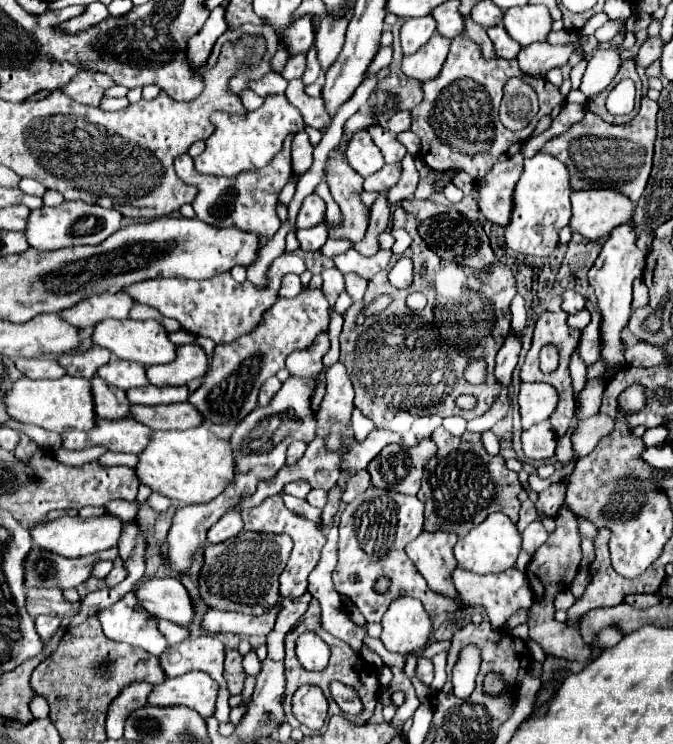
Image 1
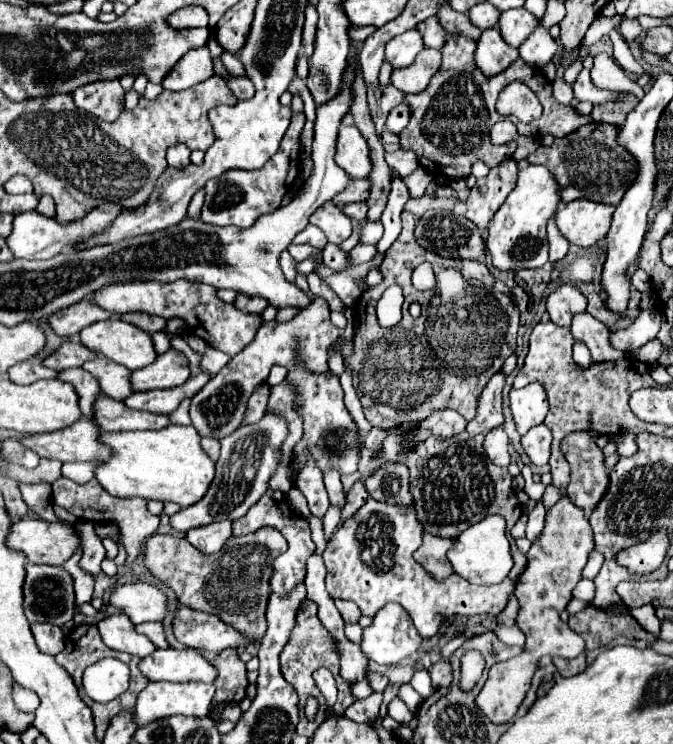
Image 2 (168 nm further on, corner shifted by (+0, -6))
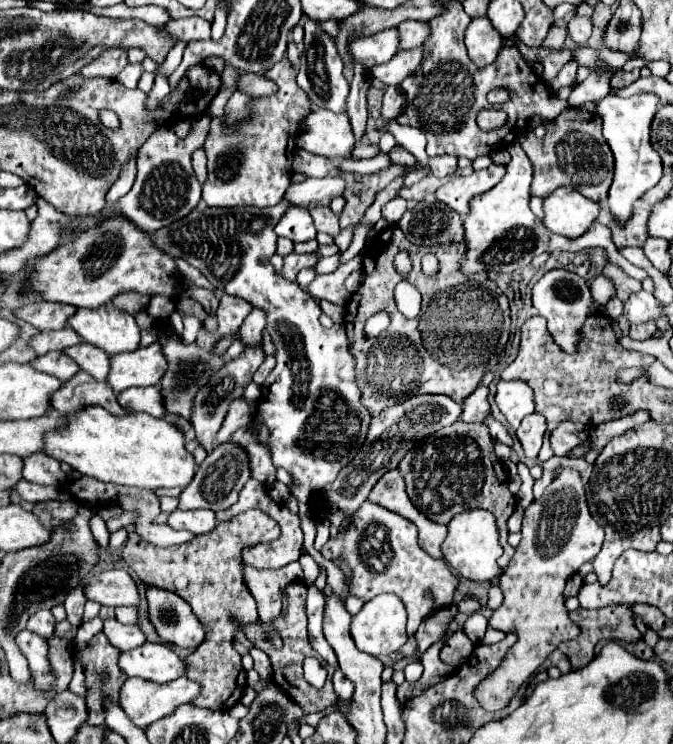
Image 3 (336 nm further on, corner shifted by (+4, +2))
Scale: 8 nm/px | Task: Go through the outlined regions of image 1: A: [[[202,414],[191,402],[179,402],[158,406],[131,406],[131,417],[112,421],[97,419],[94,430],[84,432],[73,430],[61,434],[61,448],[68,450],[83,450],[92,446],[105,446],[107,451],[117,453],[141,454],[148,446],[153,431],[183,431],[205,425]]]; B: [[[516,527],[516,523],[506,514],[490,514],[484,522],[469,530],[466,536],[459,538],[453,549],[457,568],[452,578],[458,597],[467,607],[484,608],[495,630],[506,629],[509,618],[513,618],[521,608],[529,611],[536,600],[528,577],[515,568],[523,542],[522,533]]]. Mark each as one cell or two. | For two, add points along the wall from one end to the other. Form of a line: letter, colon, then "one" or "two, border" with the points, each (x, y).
A: two, border (131, 417), (143, 422), (152, 431)
B: two, border (457, 567), (459, 566), (475, 573), (499, 572), (508, 567), (514, 567)

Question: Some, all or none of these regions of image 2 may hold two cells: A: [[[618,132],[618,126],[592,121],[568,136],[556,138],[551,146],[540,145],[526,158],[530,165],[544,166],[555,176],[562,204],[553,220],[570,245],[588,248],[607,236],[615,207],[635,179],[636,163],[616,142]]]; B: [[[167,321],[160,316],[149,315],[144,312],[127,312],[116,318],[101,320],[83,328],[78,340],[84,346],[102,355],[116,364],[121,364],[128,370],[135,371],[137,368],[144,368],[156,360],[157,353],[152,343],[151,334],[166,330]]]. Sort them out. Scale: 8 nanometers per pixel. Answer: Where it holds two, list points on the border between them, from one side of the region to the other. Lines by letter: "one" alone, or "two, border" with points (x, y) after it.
A: two, border (562, 204), (572, 199), (584, 197), (593, 201), (608, 203), (614, 207)
B: two, border (117, 317), (133, 323), (150, 334)

